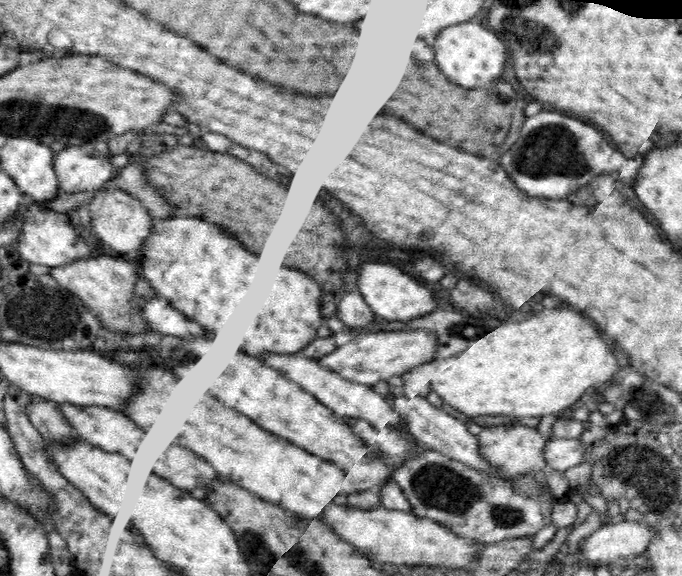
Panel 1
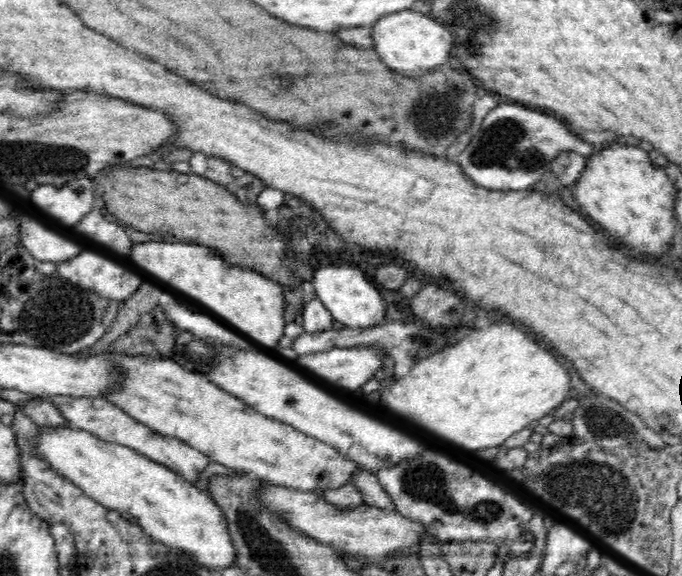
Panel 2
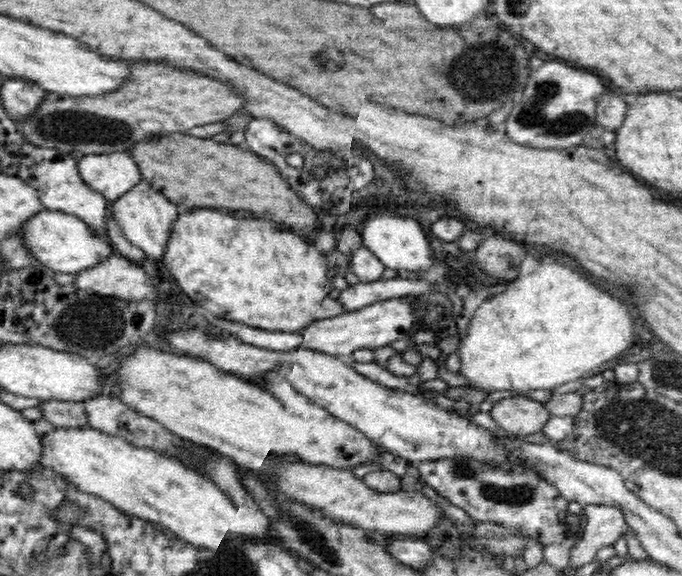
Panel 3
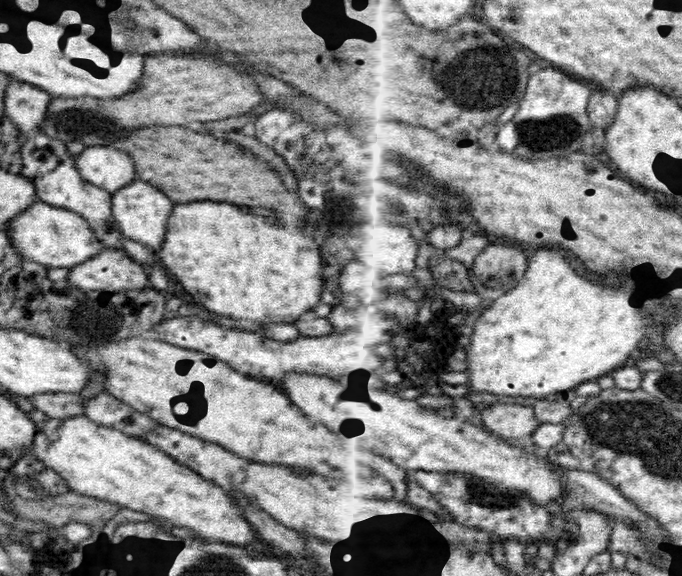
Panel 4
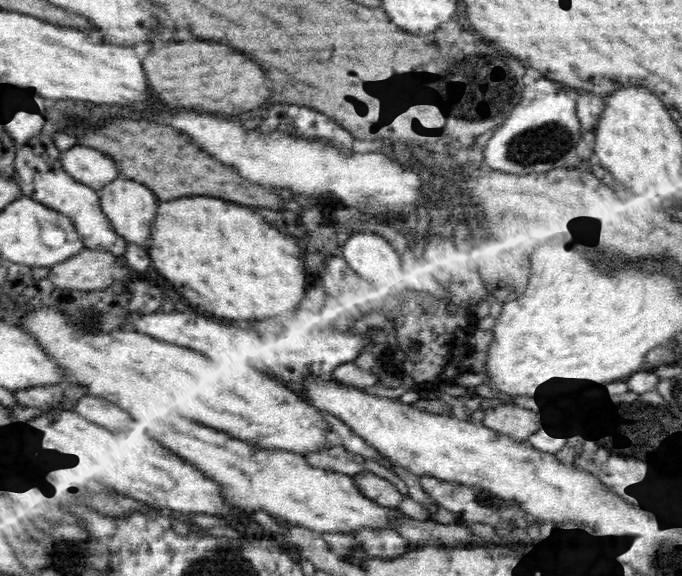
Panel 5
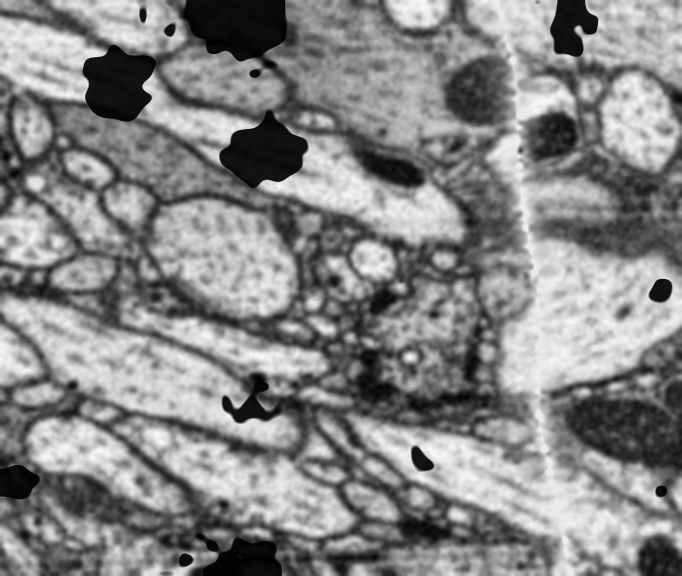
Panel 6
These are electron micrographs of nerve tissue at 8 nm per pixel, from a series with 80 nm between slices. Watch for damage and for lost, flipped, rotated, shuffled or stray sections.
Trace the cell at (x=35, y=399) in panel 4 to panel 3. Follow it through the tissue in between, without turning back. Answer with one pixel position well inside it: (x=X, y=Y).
(x=62, y=413)

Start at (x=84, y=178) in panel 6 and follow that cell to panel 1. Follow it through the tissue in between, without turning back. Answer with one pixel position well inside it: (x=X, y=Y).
(x=81, y=168)

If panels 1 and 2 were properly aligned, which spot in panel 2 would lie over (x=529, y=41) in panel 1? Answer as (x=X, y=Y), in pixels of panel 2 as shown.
(x=487, y=31)

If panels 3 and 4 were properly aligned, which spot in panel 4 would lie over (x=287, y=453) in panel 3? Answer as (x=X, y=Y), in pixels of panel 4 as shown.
(x=284, y=469)

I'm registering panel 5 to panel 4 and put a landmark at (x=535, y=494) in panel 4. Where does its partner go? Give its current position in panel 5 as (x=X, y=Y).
(x=542, y=496)

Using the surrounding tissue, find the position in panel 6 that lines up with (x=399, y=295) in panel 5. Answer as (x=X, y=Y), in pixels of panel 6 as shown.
(x=395, y=308)

